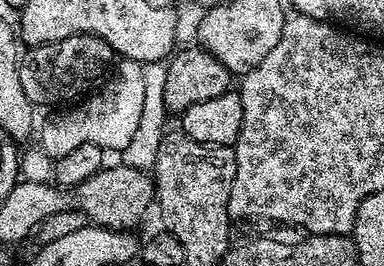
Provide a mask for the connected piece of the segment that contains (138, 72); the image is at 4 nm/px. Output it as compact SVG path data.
M123 59L121 63L118 73L112 78L110 76L101 85L103 88L99 96L91 95L86 100L91 99L87 104L75 103L66 108L67 112L52 117L43 128L41 125L40 145L50 157L66 156L79 146L88 146L89 144L100 146L103 150L110 150L110 148L123 150L129 146L143 111L144 74L142 73L143 65L139 64L137 60Z

